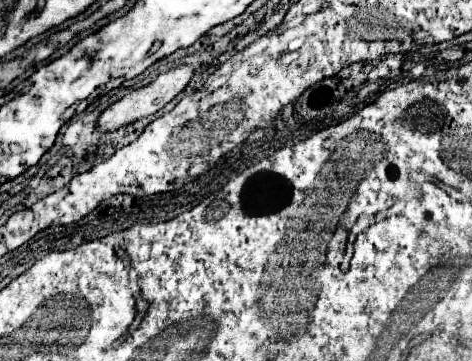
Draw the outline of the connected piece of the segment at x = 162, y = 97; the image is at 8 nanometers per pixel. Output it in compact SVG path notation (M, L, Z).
M183 64L183 66L177 66L177 68L171 68L169 72L159 74L159 76L157 76L151 84L147 84L145 88L139 88L139 90L135 90L135 92L123 96L123 98L121 98L119 102L115 102L113 106L109 106L109 108L97 118L99 130L101 130L101 132L113 132L113 130L119 130L119 128L131 124L131 122L137 122L137 120L141 120L141 118L145 118L145 116L155 114L155 112L161 110L165 104L169 104L179 92L185 90L185 86L189 84L191 76L193 76L193 68L191 68L191 66L185 66L185 64Z

